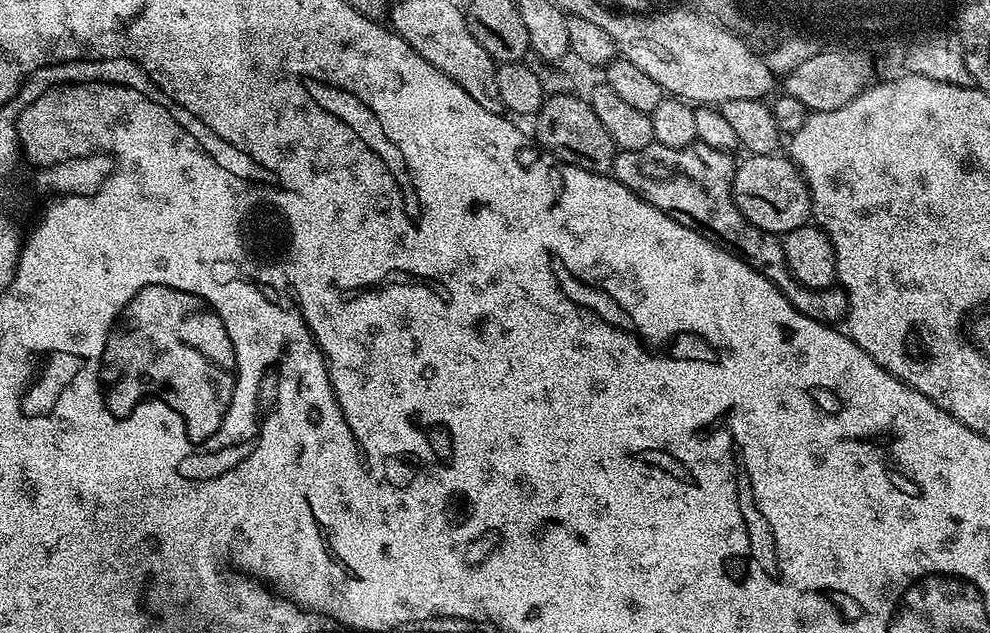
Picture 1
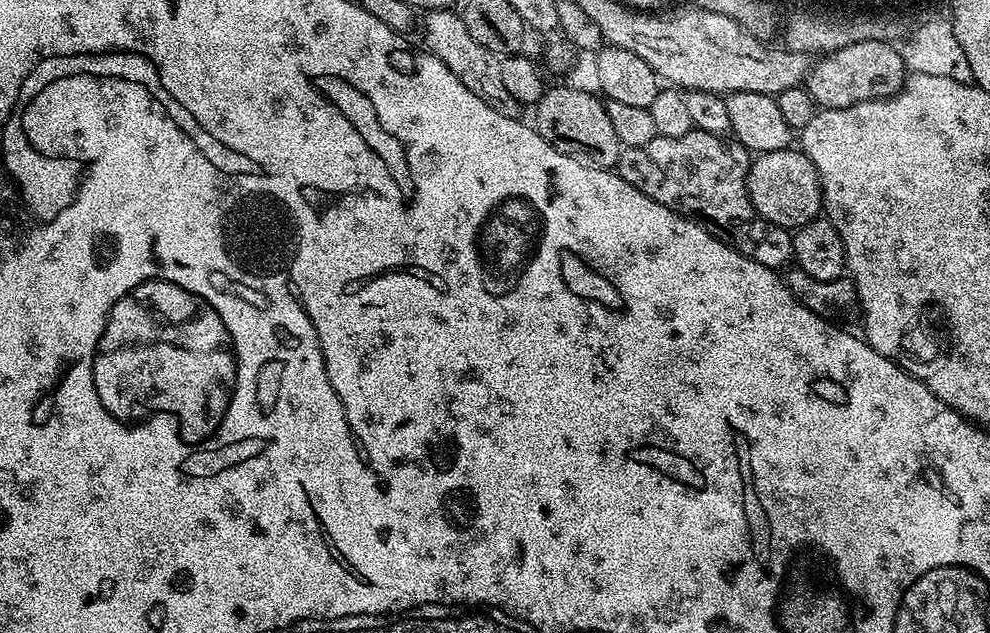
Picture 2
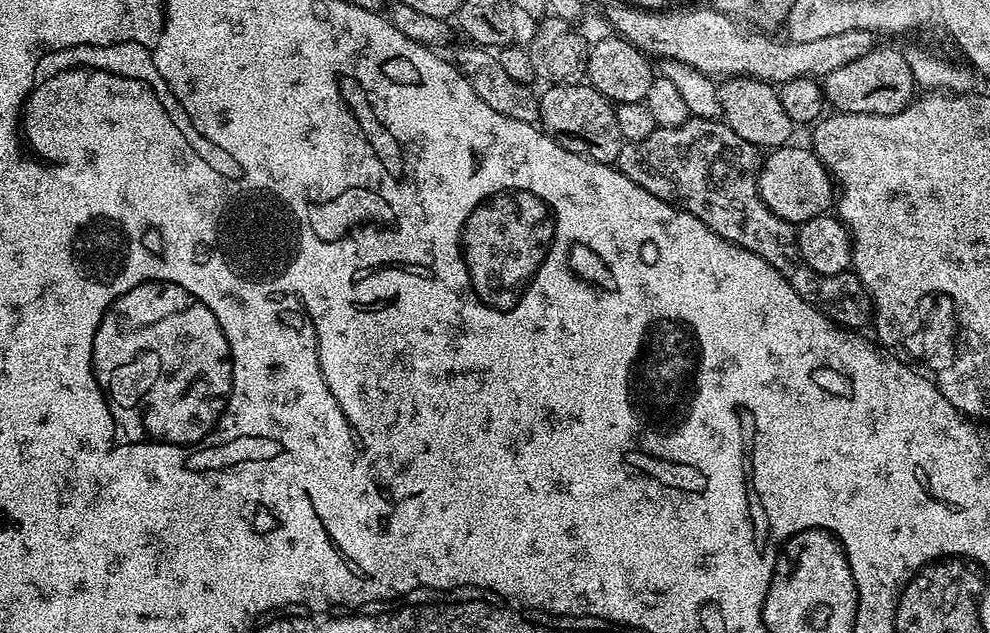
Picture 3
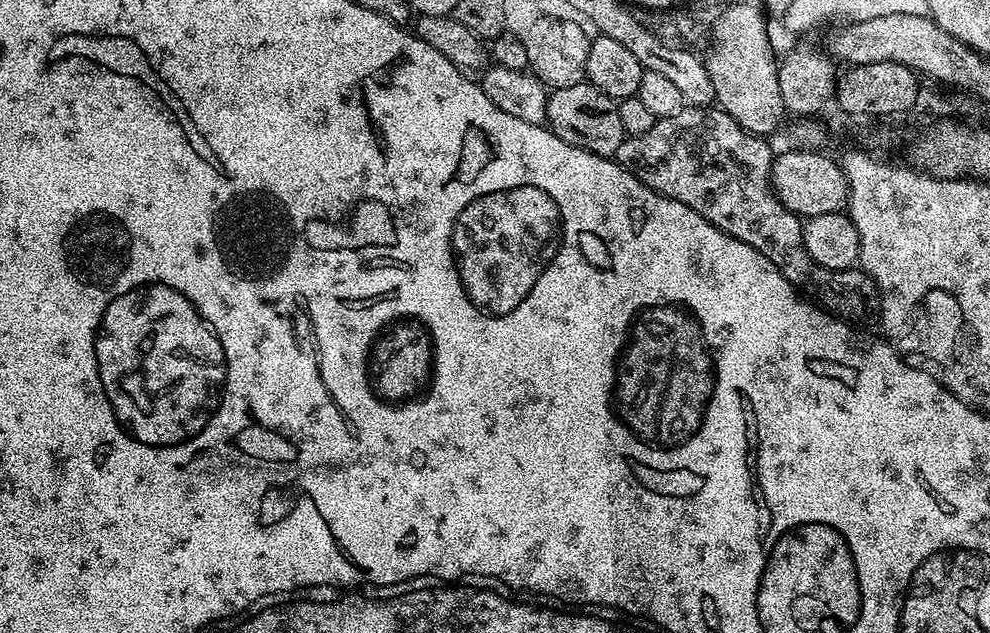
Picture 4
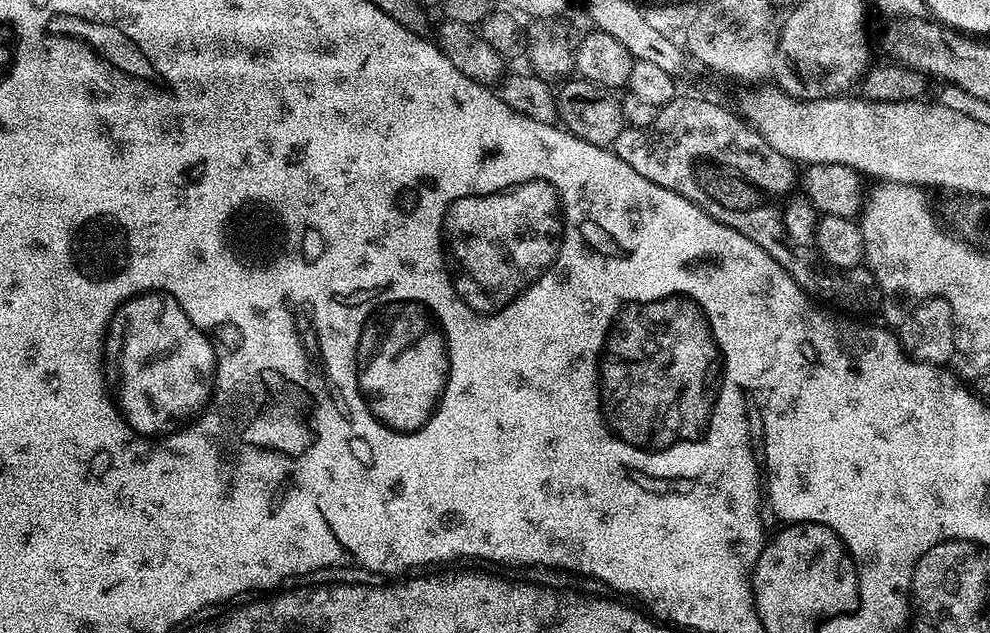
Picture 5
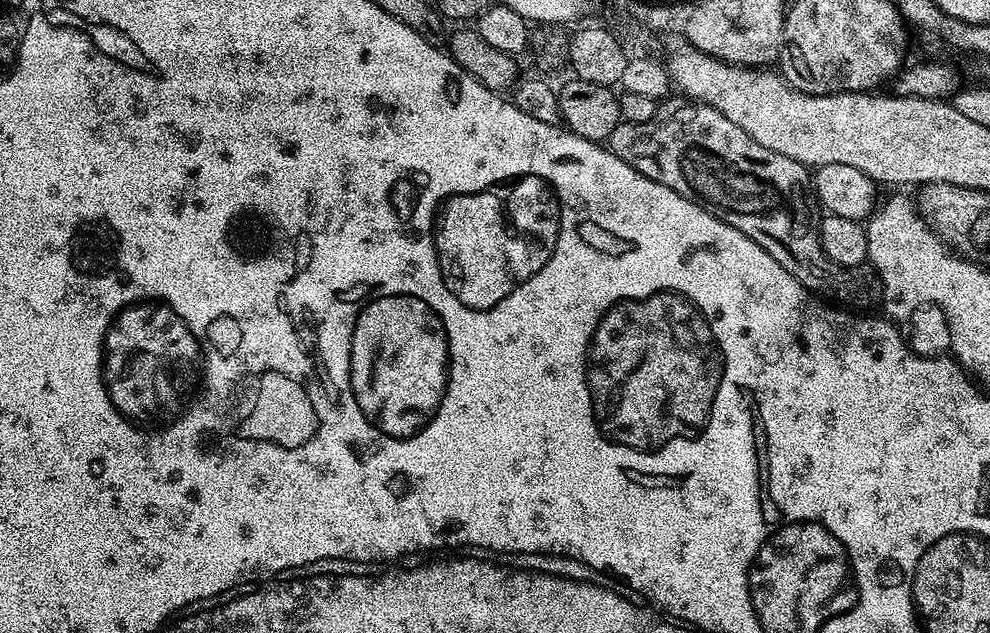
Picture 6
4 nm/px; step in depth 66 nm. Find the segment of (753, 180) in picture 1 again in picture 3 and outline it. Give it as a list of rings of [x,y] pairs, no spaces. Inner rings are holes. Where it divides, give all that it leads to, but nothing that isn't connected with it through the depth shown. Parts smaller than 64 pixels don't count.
[[[792,147],[773,148],[763,157],[760,175],[756,177],[756,190],[762,202],[766,202],[778,218],[799,226],[810,218],[825,215],[833,207],[834,181],[811,147]]]

